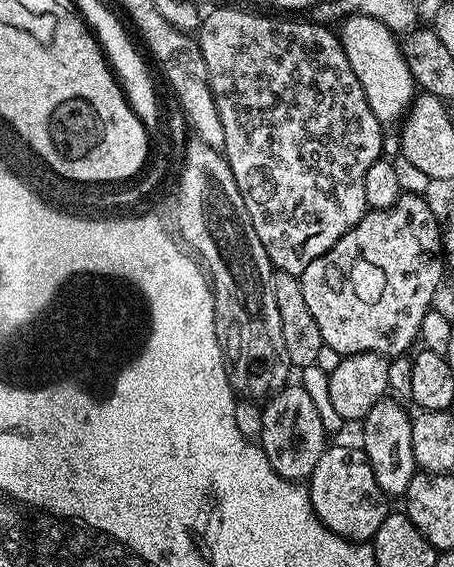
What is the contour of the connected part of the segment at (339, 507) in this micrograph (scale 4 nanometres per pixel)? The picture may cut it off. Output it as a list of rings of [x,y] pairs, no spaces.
[[[334,444],[324,448],[309,478],[311,509],[333,534],[356,542],[374,541],[381,522],[385,522],[387,517],[389,498],[381,486],[377,486],[373,466],[369,466],[369,458],[363,453],[362,447]]]

